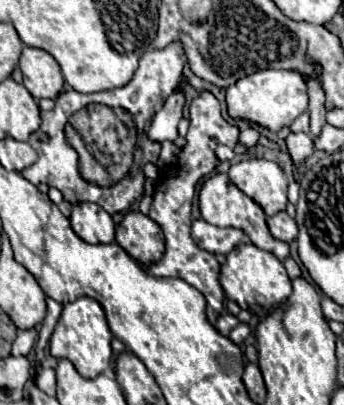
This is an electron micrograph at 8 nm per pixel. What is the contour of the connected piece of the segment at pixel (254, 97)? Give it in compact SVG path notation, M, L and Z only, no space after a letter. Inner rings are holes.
M259 70L227 88L227 108L233 118L255 122L273 132L279 132L283 126L291 126L291 122L307 110L307 102L305 78L295 70Z

